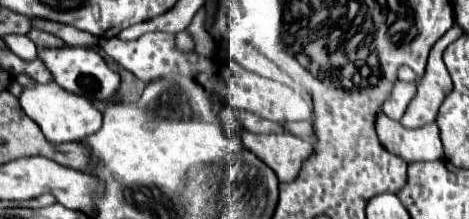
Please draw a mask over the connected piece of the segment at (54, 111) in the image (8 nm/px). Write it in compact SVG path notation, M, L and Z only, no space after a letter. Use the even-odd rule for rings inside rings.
M32 83L32 85L22 89L22 95L18 97L18 101L20 101L22 111L32 121L38 123L42 133L52 143L80 141L82 137L88 137L90 133L96 133L102 125L102 113L92 103L88 103L88 99L84 99L82 95L76 95L76 93L70 93L56 83L48 83L48 85Z

